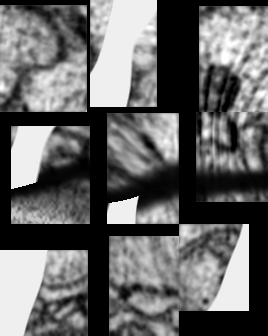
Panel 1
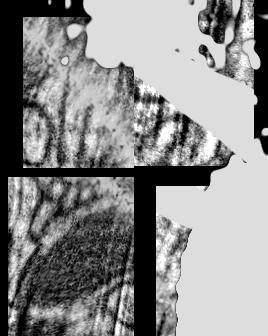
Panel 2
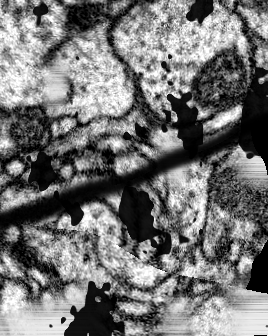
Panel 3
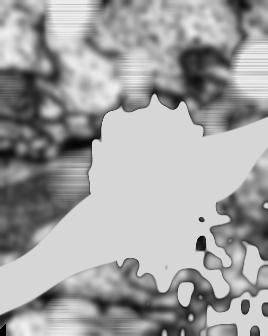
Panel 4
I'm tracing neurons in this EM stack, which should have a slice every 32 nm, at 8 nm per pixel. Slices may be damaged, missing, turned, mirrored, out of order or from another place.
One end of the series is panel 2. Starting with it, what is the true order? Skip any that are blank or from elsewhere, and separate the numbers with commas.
2, 3, 1, 4

